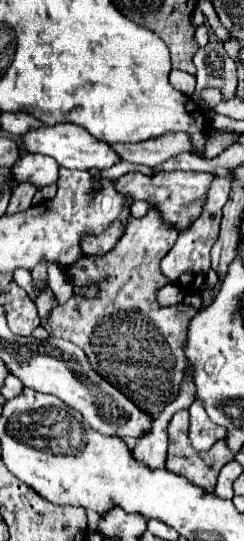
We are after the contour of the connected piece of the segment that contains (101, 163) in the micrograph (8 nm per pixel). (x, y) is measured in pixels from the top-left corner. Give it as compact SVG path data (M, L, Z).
M71 122L31 130L31 132L27 132L27 136L23 136L23 144L25 144L25 150L29 150L33 154L47 154L47 156L55 158L59 166L65 166L71 170L91 170L91 168L107 170L107 168L115 166L117 162L121 162L119 154L107 142L91 136L87 132L87 128L83 128L79 124L71 124Z

